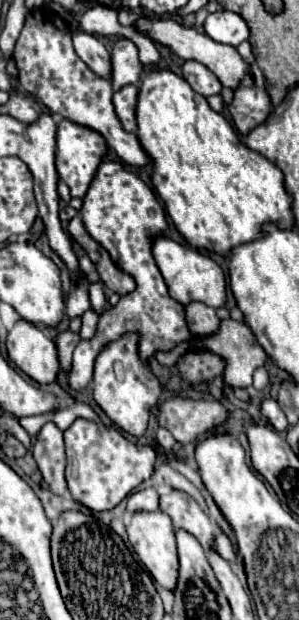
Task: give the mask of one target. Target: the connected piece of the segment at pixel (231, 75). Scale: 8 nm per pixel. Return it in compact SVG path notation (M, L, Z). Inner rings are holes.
M141 17L141 19L135 23L135 29L141 31L143 35L151 37L155 43L167 45L167 47L169 47L175 55L179 55L181 59L195 59L195 61L203 63L205 67L209 67L209 69L219 77L219 81L223 83L223 87L237 89L237 85L239 85L239 81L243 79L243 75L249 73L249 63L241 59L241 55L237 53L235 47L217 43L217 41L213 41L211 37L201 35L201 33L195 31L195 29L183 27L179 21L175 21L175 19L171 19L171 17L159 17L157 21L151 21L151 19L147 19L147 17Z

